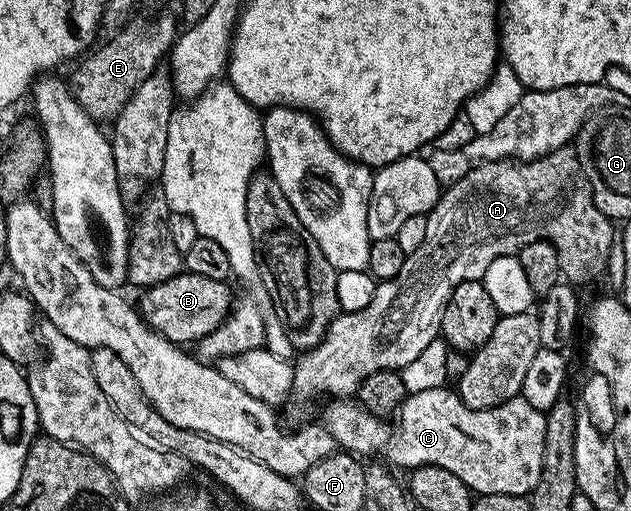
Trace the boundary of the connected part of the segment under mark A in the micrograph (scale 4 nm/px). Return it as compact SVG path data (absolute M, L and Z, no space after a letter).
M568 145L534 160L520 162L517 159L504 159L490 161L489 163L481 163L473 168L472 171L466 173L461 180L449 186L447 190L441 194L440 200L429 210L427 217L426 241L422 241L422 245L418 245L418 249L414 249L414 253L405 255L402 273L398 273L398 277L394 277L393 279L385 279L377 282L374 297L370 301L370 305L366 305L366 309L346 311L337 315L326 329L326 333L320 336L320 342L317 343L315 347L307 348L307 350L301 354L304 356L302 356L300 360L295 360L292 368L292 395L295 396L295 398L316 399L319 395L332 395L328 397L336 401L344 401L349 397L355 396L357 392L359 392L362 381L366 381L366 377L376 375L379 371L396 373L406 365L410 365L414 361L414 357L418 357L418 353L422 353L422 349L426 349L426 345L430 345L430 341L434 341L440 335L440 318L444 312L444 306L450 301L452 290L458 285L462 285L462 281L474 281L475 279L483 280L486 269L490 269L490 261L494 261L494 257L516 255L524 246L530 245L531 242L548 240L556 247L561 276L572 285L581 285L580 283L584 283L587 279L598 274L604 266L603 271L609 266L608 254L612 251L613 220L608 219L602 213L602 209L598 209L594 205L592 189L588 186L587 179L584 178L584 170L580 167L580 158L577 152Z

